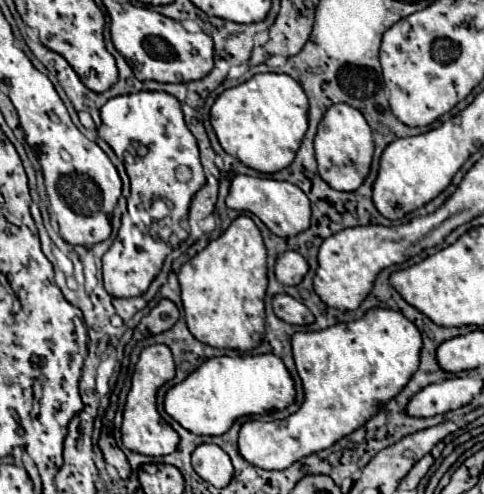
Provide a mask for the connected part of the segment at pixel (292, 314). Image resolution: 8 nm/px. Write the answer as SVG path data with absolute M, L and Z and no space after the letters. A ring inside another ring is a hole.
M275 295L273 311L279 319L291 325L311 325L315 321L313 313L303 303L299 303L289 295Z

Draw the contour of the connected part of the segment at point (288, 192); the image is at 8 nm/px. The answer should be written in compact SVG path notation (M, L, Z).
M237 175L231 181L231 189L227 195L227 207L257 215L269 227L269 231L277 237L293 237L311 225L311 205L309 205L307 195L297 185L287 183L287 181Z

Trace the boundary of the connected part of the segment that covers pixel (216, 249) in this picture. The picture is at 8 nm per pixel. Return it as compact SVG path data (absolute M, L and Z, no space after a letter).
M239 215L223 235L213 239L201 253L197 253L191 261L187 261L179 271L179 283L181 283L185 321L195 339L219 349L251 351L259 347L265 335L263 299L267 289L267 249L263 245L261 231L257 229L251 217Z

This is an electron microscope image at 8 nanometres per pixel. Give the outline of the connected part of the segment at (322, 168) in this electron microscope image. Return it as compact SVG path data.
M339 103L327 109L315 135L315 155L321 179L337 191L355 191L369 175L373 161L373 135L365 117L351 105Z

